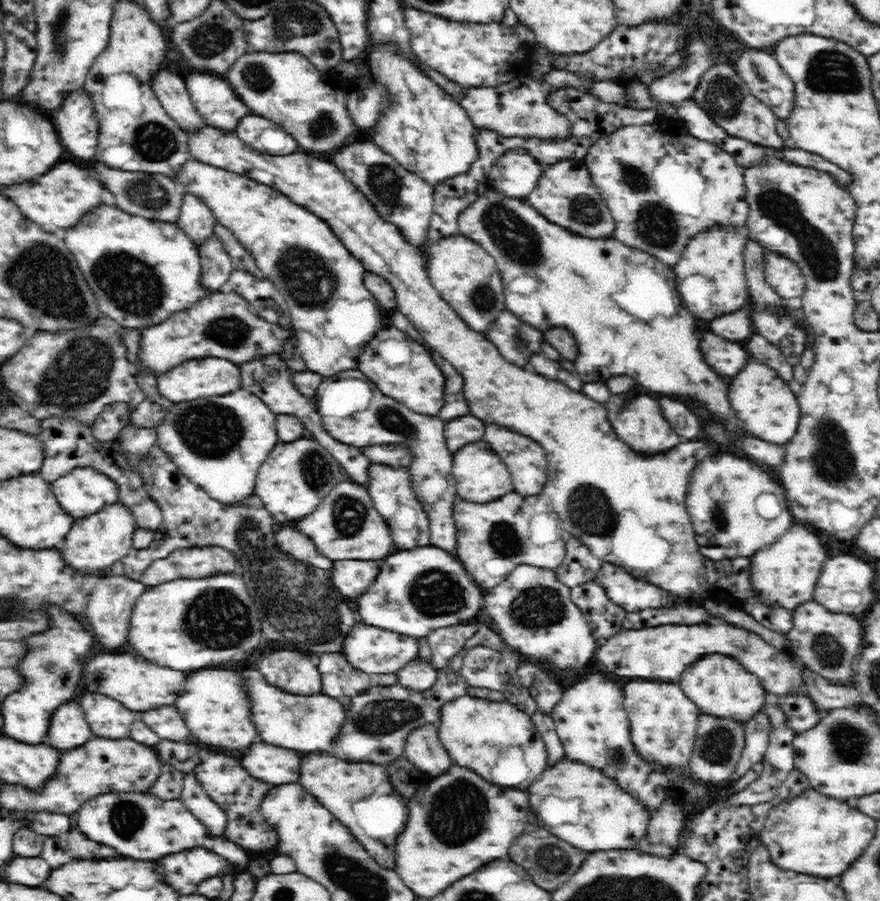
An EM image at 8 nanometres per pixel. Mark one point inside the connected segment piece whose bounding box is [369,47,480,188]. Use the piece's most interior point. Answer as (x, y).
(445, 147)

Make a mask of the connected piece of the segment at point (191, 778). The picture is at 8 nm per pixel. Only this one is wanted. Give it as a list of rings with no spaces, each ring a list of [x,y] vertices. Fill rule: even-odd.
[[[195,772],[185,774],[185,788],[181,800],[208,827],[208,832],[216,836],[223,835],[226,813],[212,801]]]

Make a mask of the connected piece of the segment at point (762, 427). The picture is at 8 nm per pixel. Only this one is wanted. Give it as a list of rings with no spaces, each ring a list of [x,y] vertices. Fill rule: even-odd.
[[[750,362],[742,374],[730,382],[730,402],[736,408],[736,416],[744,426],[764,440],[784,444],[789,442],[799,430],[802,411],[797,399],[797,386],[778,376],[776,370],[764,364]]]

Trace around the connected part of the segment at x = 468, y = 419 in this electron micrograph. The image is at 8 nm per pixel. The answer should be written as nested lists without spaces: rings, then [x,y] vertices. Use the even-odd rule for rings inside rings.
[[[470,414],[447,421],[444,424],[443,435],[446,448],[450,451],[452,458],[467,444],[478,442],[478,440],[482,441],[486,426],[486,422],[470,416]]]

